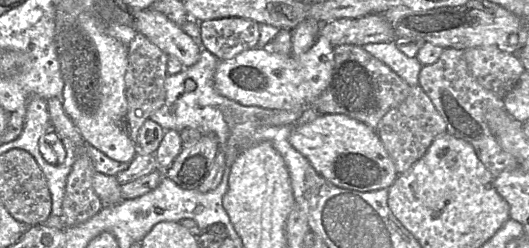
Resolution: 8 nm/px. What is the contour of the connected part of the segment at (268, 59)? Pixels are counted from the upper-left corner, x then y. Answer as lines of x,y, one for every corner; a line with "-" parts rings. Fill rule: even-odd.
318,35
313,45
301,55
281,55
268,48
255,47
231,59
220,60
214,85
221,95
244,106
302,111
311,107
328,87
333,69
334,48
326,37

